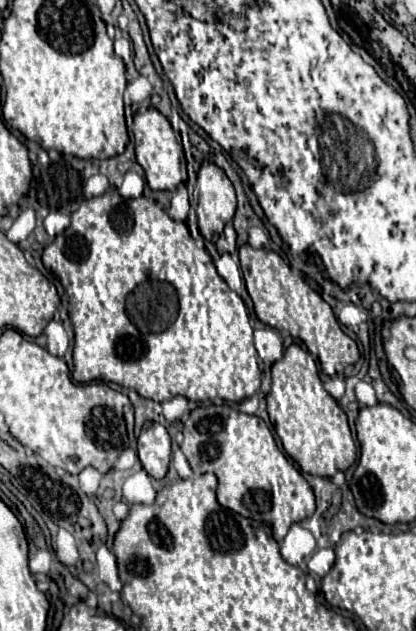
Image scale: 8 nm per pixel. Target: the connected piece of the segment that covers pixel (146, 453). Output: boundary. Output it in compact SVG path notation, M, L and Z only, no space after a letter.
M145 422L141 434L137 438L139 444L139 460L145 472L157 480L167 474L171 460L171 438L159 422Z

